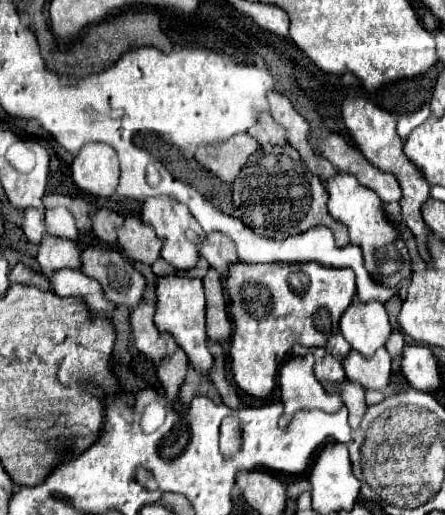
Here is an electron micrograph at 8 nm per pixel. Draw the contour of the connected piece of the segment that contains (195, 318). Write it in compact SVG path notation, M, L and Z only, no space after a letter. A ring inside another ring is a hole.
M165 275L157 277L157 311L153 321L159 331L167 331L175 337L177 345L187 353L189 363L201 371L209 373L213 365L213 357L207 349L207 333L205 333L205 295L203 283L197 277L179 277L179 275Z

